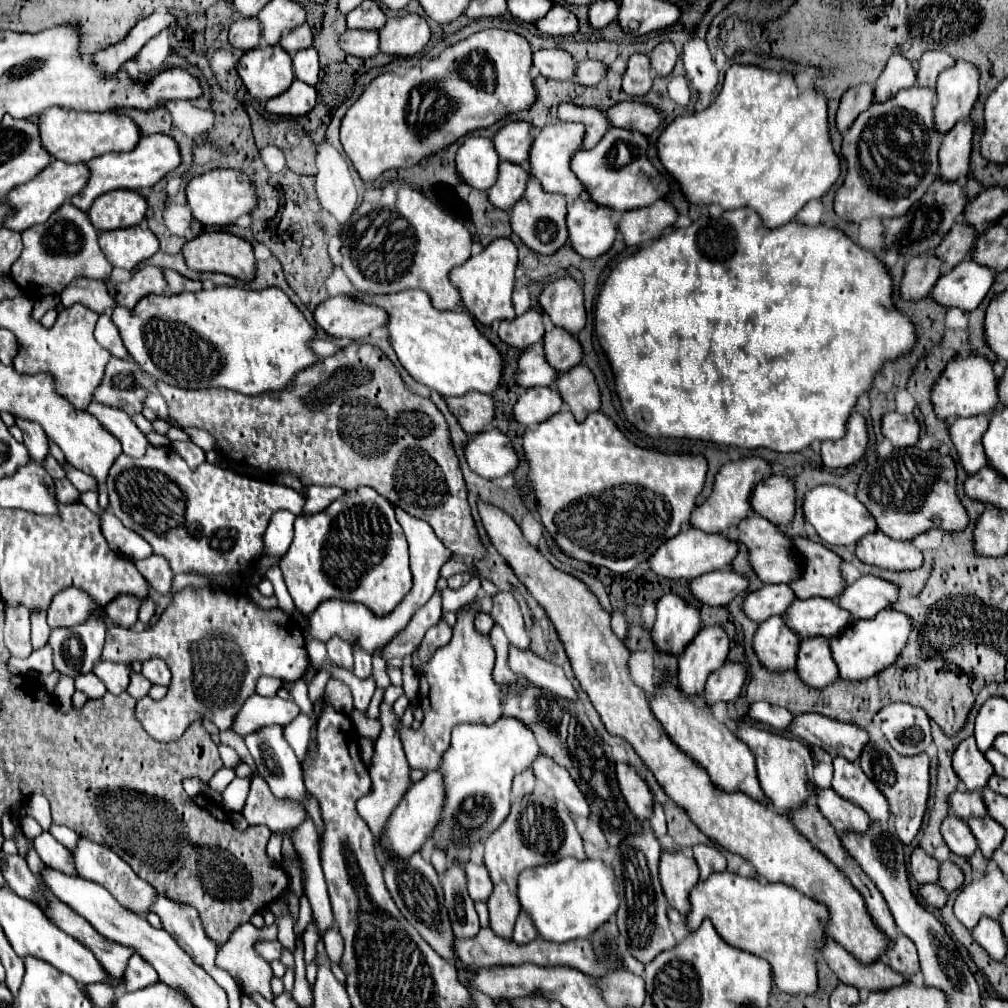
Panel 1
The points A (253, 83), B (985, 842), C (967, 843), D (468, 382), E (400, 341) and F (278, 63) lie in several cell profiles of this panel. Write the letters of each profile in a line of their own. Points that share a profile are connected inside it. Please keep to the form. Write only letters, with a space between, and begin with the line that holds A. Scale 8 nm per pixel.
A F
B
C
D E

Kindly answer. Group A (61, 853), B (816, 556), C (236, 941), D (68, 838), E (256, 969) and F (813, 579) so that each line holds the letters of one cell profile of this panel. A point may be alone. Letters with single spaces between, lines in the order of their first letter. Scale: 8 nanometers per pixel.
A
B F
C E
D

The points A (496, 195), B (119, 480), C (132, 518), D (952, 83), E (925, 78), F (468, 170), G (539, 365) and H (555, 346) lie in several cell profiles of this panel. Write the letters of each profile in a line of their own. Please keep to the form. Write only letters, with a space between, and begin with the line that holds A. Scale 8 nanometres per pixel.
A
B C
D
E
F
G
H

